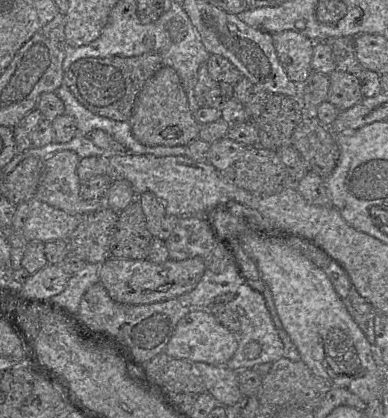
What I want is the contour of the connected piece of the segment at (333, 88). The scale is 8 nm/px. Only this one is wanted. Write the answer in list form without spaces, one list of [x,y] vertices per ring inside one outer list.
[[[336,69],[329,74],[329,80],[327,101],[334,104],[340,111],[351,108],[363,99],[357,74]]]

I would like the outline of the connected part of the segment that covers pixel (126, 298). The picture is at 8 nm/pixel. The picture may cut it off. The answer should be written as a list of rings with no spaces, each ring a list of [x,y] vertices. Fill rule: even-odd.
[[[199,256],[181,261],[169,259],[162,264],[153,263],[148,259],[110,257],[100,264],[99,282],[105,287],[112,300],[122,304],[143,305],[176,299],[192,291],[205,270],[205,260]]]

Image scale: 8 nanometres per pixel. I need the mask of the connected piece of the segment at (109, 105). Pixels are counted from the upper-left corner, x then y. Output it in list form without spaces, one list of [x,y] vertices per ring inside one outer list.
[[[154,52],[133,57],[83,58],[64,72],[63,80],[77,100],[91,112],[116,121],[129,121],[144,84],[162,66],[162,58]]]

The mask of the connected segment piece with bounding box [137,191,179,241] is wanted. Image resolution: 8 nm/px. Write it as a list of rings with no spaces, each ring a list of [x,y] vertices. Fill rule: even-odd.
[[[148,191],[137,197],[145,215],[146,225],[153,237],[166,241],[171,235],[179,216],[167,212],[163,202]]]

